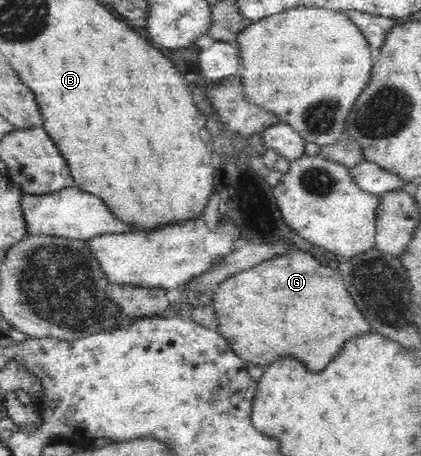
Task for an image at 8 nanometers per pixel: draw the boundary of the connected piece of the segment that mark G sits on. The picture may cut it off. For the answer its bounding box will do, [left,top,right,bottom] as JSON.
[213,250,369,370]

